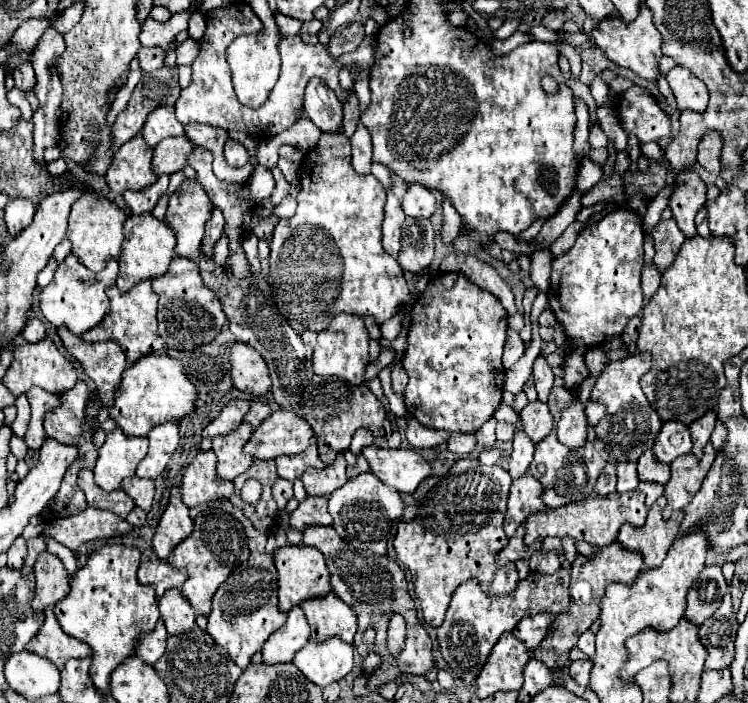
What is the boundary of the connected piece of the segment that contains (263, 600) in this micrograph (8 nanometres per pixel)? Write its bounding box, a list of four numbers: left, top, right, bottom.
[208,553,286,669]

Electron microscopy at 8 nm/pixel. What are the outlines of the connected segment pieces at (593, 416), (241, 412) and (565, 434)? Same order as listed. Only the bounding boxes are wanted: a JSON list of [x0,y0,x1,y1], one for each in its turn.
[[585,400,606,427],[204,399,250,437],[556,399,586,447]]

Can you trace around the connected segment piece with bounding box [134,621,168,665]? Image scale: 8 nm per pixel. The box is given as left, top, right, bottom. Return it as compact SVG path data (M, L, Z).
M158 621L156 627L150 633L142 635L142 639L136 641L136 647L134 647L136 655L144 663L154 665L164 655L164 651L166 651L166 637L168 637L168 633L164 629L164 623Z

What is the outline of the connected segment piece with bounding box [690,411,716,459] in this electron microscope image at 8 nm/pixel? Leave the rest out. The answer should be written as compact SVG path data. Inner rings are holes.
M706 411L706 415L702 415L700 419L694 419L694 423L690 423L690 431L692 431L692 453L700 459L702 457L702 449L708 443L712 431L714 431L714 423L716 423L716 413L714 411Z

